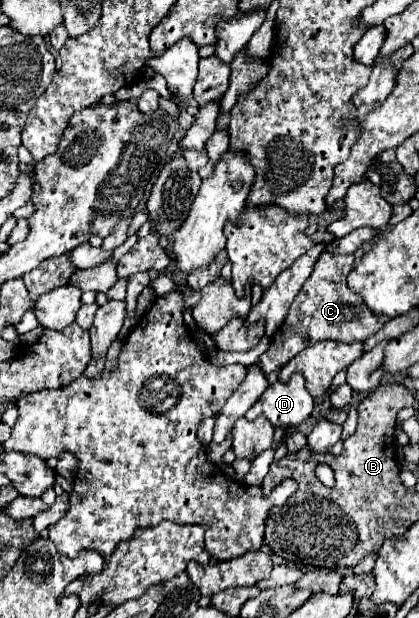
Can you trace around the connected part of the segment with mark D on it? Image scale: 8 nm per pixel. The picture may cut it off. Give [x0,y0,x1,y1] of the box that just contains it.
[246,374,314,428]

